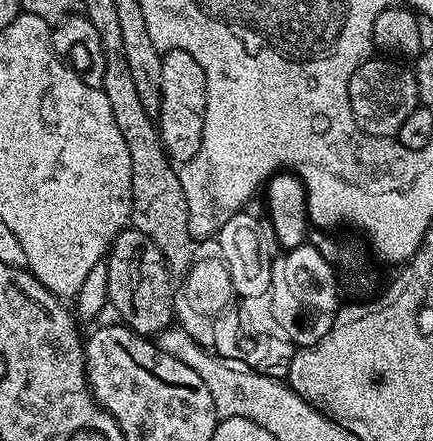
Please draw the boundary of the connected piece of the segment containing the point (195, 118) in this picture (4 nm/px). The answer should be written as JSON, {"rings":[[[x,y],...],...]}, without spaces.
{"rings":[[[167,49],[162,53],[160,67],[160,107],[156,114],[158,134],[166,154],[175,163],[191,161],[200,151],[206,114],[206,80],[204,67],[188,55],[188,51]]]}

